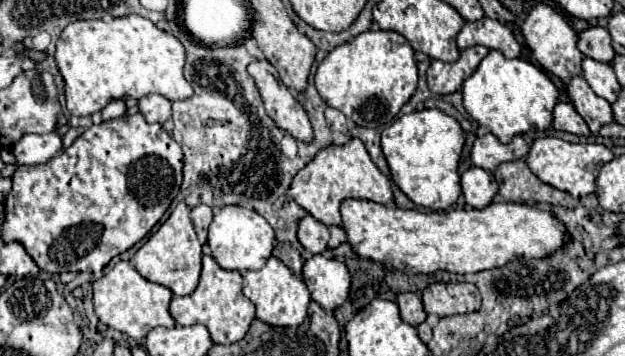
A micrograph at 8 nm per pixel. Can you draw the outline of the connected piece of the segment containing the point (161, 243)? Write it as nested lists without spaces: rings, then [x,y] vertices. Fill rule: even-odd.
[[[186,203],[176,205],[176,209],[160,225],[160,229],[152,233],[150,239],[136,251],[136,255],[132,257],[132,265],[144,279],[168,287],[174,295],[190,295],[196,289],[202,269],[202,245],[192,227],[190,209],[186,207]]]

